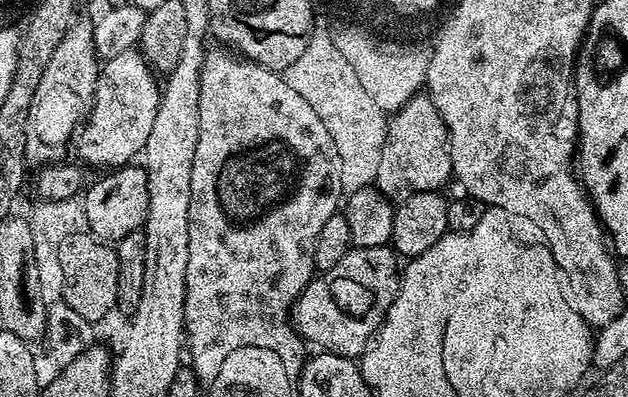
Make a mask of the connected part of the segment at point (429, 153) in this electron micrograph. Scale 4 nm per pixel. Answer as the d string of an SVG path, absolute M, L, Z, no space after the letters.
M412 96L407 100L405 106L403 103L391 115L374 183L377 190L393 200L409 198L425 188L444 188L440 186L446 185L448 178L450 182L453 177L448 129L438 108L427 96Z

